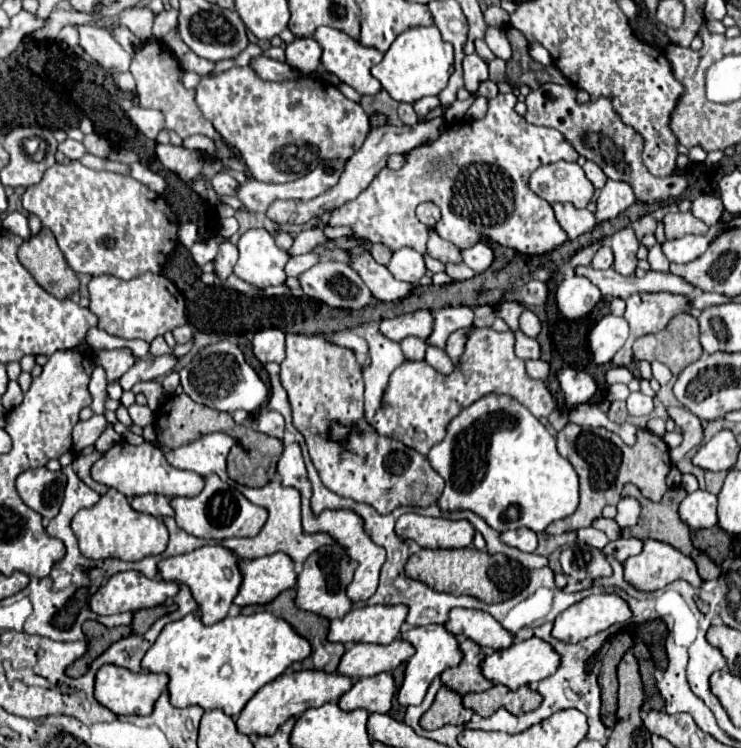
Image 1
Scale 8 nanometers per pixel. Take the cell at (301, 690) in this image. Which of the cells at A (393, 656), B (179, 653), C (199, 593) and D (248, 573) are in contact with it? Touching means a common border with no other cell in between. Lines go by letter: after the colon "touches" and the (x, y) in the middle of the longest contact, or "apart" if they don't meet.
A: touches (345, 675)
B: touches (259, 689)
C: apart
D: apart

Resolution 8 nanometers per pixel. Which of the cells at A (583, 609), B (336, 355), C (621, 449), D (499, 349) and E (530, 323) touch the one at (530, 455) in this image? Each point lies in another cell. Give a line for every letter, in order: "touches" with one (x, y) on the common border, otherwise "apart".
A: apart
B: touches (437, 474)
C: touches (578, 484)
D: touches (477, 400)
E: apart

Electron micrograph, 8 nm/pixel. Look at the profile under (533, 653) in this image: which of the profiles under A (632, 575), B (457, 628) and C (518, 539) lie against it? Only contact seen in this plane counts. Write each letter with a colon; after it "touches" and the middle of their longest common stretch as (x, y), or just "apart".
A: apart
B: touches (500, 648)
C: apart

